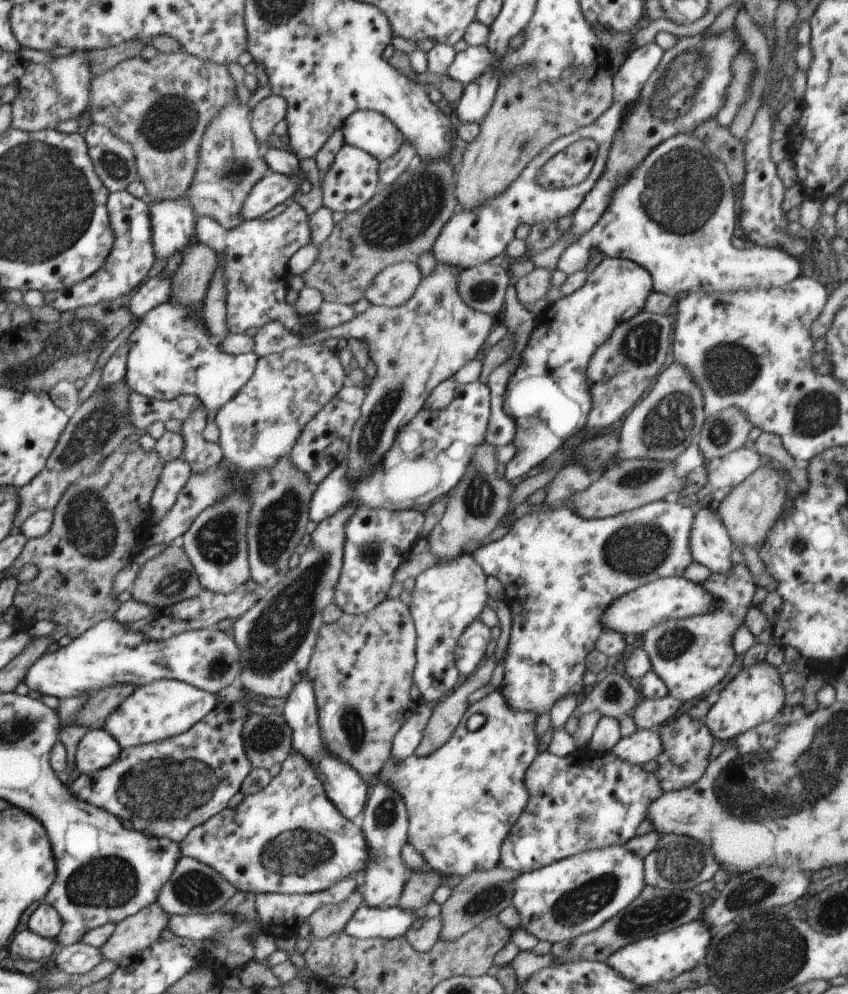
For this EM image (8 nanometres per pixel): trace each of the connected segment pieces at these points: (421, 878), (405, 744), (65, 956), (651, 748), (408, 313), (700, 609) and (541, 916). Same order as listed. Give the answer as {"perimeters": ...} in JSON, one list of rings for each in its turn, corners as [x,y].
{"perimeters":[[[[433,869],[429,871],[414,871],[410,873],[410,877],[405,882],[402,896],[400,897],[398,906],[404,910],[410,912],[420,912],[424,911],[425,906],[433,899],[435,899],[436,890],[442,884],[443,876]]],[[[419,701],[416,712],[408,715],[405,724],[394,735],[393,747],[391,748],[392,759],[399,761],[413,754],[420,744],[431,712],[432,707],[430,705]]],[[[78,942],[62,947],[56,955],[56,966],[69,975],[89,973],[100,965],[105,958],[102,951],[95,946]]],[[[638,729],[612,747],[611,753],[631,765],[643,765],[661,754],[663,742],[658,730]]],[[[436,263],[435,268],[436,269],[432,275],[421,280],[421,283],[415,290],[412,298],[407,300],[404,304],[401,304],[397,307],[385,307],[384,305],[371,304],[365,312],[356,315],[352,320],[346,322],[346,324],[341,324],[340,326],[331,329],[318,331],[317,333],[314,333],[305,339],[311,343],[318,343],[324,339],[328,342],[333,342],[340,338],[346,338],[351,341],[355,338],[358,338],[358,340],[367,343],[368,356],[376,364],[376,376],[373,377],[373,381],[369,382],[369,385],[365,388],[365,397],[361,404],[361,416],[359,416],[358,420],[354,423],[351,432],[347,464],[349,477],[365,477],[365,474],[369,473],[373,469],[373,466],[377,465],[381,461],[381,458],[385,456],[385,452],[393,445],[394,439],[397,436],[397,432],[407,422],[410,422],[410,420],[412,420],[416,414],[418,414],[419,409],[424,408],[426,399],[431,395],[431,392],[438,386],[438,384],[444,382],[450,377],[453,377],[467,362],[477,358],[480,346],[482,346],[483,342],[486,340],[486,337],[491,333],[491,330],[497,321],[497,318],[493,317],[492,315],[474,310],[469,306],[469,304],[466,304],[459,297],[457,291],[457,278],[462,269],[451,267],[450,265],[446,264],[443,265],[442,263]]],[[[662,577],[646,583],[637,589],[623,594],[602,613],[601,625],[608,631],[614,631],[623,637],[630,634],[644,634],[659,622],[701,615],[717,609],[722,600],[714,597],[701,584],[682,577]]],[[[614,845],[575,854],[541,869],[521,873],[515,878],[514,886],[512,902],[521,918],[522,933],[538,941],[548,940],[554,944],[570,941],[596,930],[620,910],[625,909],[646,884],[643,858],[630,852],[624,845]]]]}

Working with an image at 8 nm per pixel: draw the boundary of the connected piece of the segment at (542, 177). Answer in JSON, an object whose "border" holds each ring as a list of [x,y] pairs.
{"border":[[[579,139],[543,164],[535,182],[545,189],[565,189],[580,184],[590,174],[597,152],[595,140]]]}

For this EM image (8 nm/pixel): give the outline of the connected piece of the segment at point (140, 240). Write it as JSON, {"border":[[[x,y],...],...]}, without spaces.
{"border":[[[127,190],[116,191],[109,193],[107,211],[114,240],[105,262],[85,281],[69,286],[68,289],[45,294],[45,303],[48,306],[52,306],[52,308],[56,308],[61,313],[95,305],[99,302],[113,302],[117,298],[131,295],[148,278],[148,270],[152,268],[152,264],[157,258],[153,247],[153,232],[149,217],[148,200],[133,197]]]}

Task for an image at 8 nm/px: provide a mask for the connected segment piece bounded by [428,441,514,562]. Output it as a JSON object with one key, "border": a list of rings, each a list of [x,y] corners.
{"border":[[[488,441],[476,447],[461,481],[446,495],[447,509],[428,536],[430,550],[439,558],[439,562],[453,561],[457,556],[468,553],[463,549],[465,544],[486,538],[508,514],[509,496],[514,486],[496,473],[498,448]]]}

